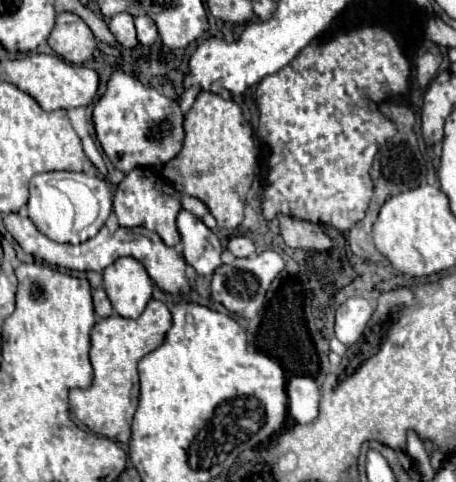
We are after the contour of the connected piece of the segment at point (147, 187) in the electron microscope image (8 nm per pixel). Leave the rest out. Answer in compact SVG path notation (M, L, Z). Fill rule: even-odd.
M132 169L124 181L118 185L114 195L114 213L122 227L142 225L150 231L156 231L166 245L176 245L180 241L180 233L176 229L176 215L180 211L180 203L162 191L162 183L146 169Z

